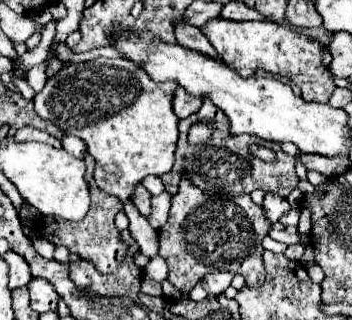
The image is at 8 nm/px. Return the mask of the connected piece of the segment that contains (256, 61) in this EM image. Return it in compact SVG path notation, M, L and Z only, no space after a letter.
M209 18L201 32L209 38L221 60L233 68L239 76L247 78L253 76L255 70L265 70L271 74L277 74L281 78L289 78L293 84L297 84L303 92L303 98L307 102L329 102L335 84L331 80L329 68L321 64L321 52L323 44L315 42L313 38L305 38L305 34L295 32L287 26L275 24L275 22L233 22L225 18Z

